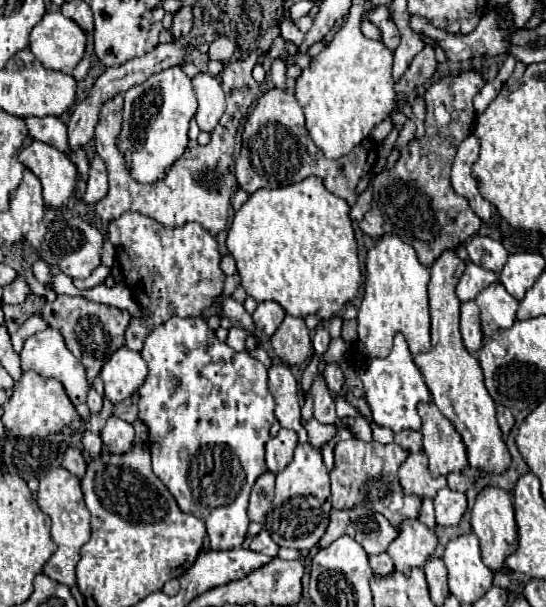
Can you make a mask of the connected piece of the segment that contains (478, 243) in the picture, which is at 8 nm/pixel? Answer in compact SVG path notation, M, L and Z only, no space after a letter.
M472 236L466 242L466 252L470 262L492 272L500 272L508 258L506 248L488 236Z

